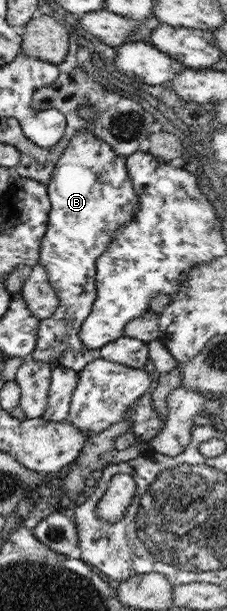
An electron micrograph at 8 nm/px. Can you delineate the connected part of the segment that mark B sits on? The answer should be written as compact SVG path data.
M80 129L72 135L72 139L66 145L66 149L59 156L56 168L52 174L50 182L47 184L48 198L51 202L47 229L41 238L40 260L39 262L46 270L47 280L53 286L57 295L57 310L53 316L39 322L38 340L32 354L32 360L50 363L50 367L62 367L75 370L76 372L84 369L94 360L103 359L112 363L122 364L137 371L139 375L149 361L149 349L147 343L122 336L108 342L105 346L98 349L85 348L81 343L78 331L80 326L92 311L96 301L96 260L106 249L110 248L110 241L114 237L114 231L122 227L124 223L132 221L138 213L138 194L134 192L131 178L126 168L125 158L114 152L114 149L106 141L98 138L86 129Z

